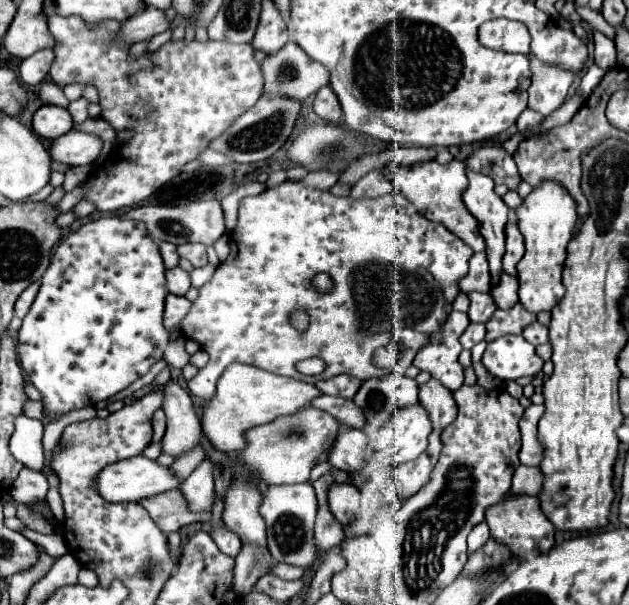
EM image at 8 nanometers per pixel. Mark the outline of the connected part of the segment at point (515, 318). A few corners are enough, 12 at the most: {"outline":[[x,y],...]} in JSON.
{"outline":[[521,303],[497,309],[487,323],[485,341],[521,335],[537,317]]}

